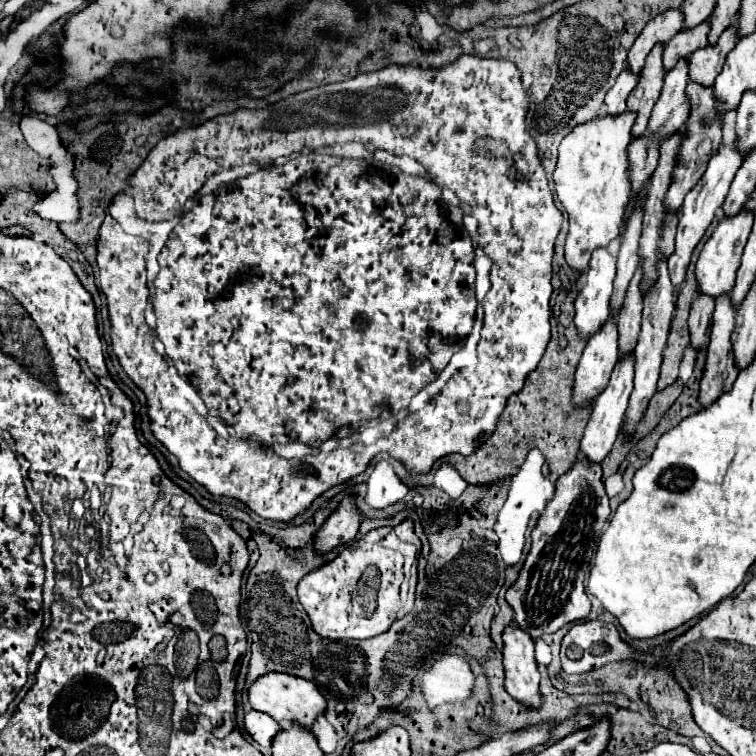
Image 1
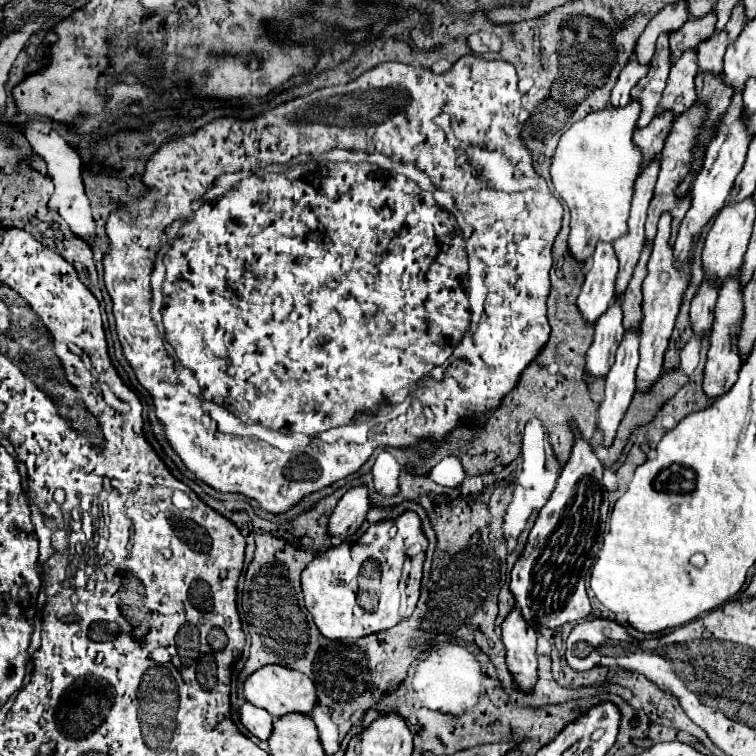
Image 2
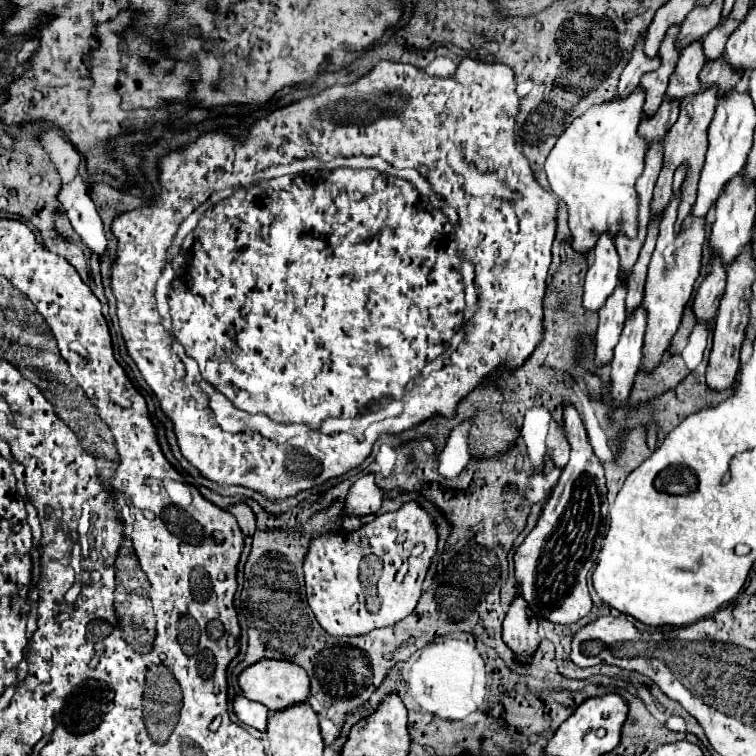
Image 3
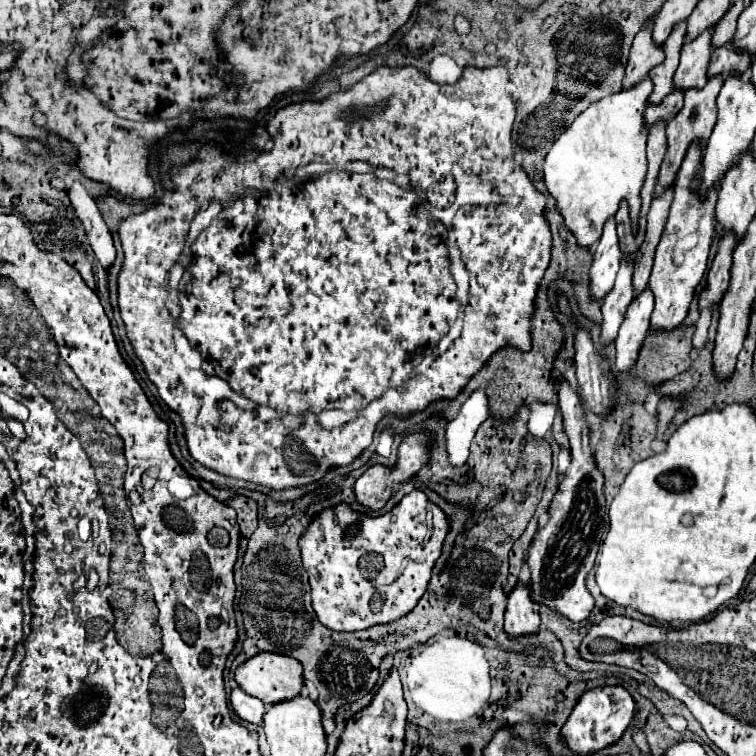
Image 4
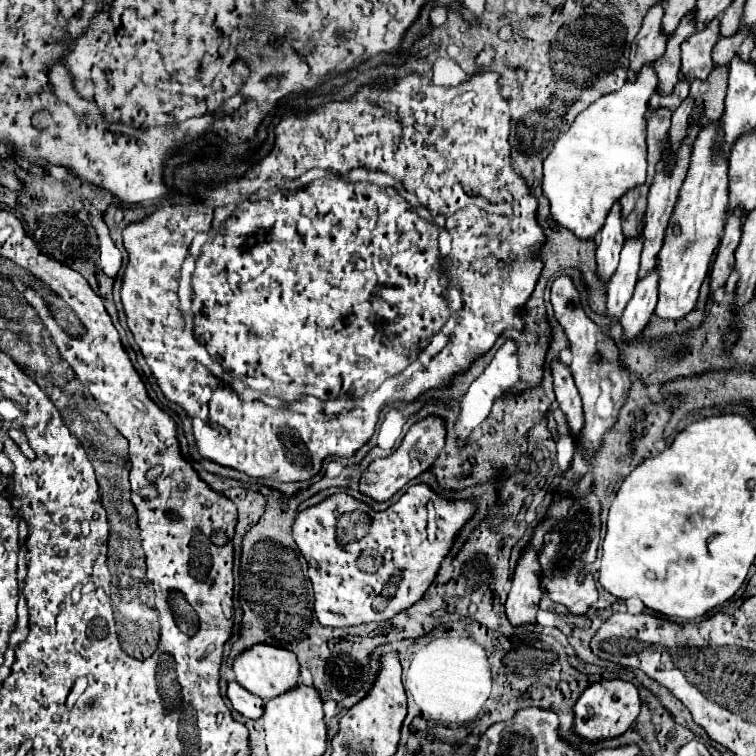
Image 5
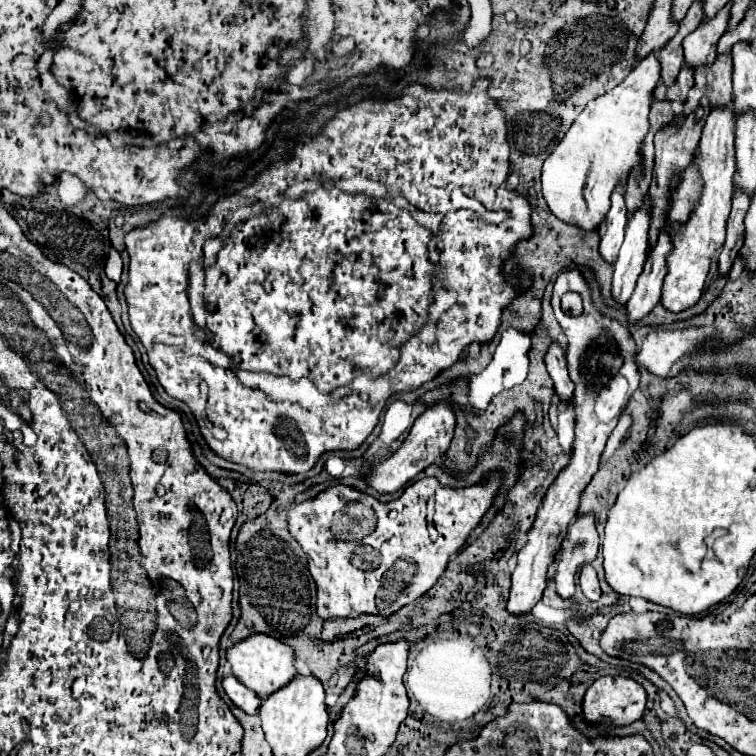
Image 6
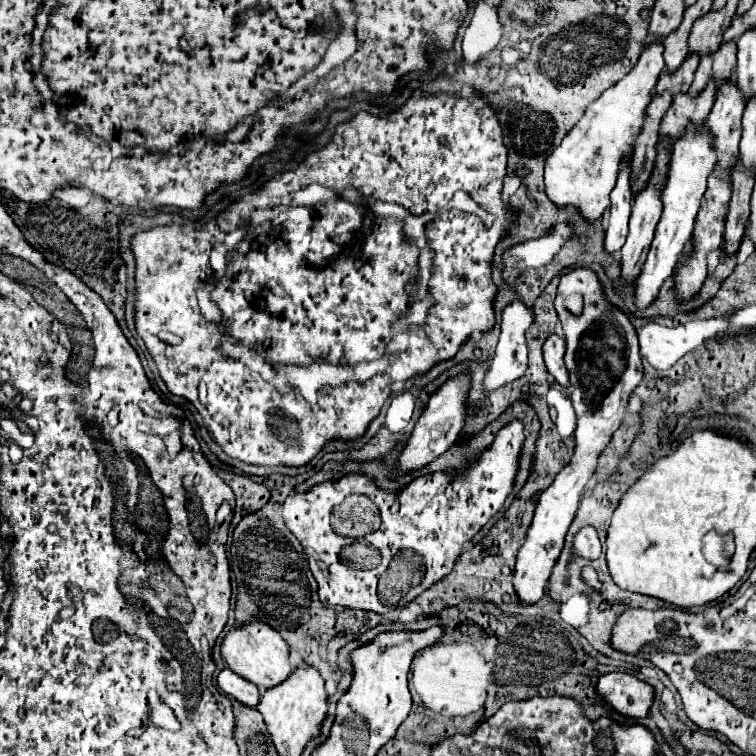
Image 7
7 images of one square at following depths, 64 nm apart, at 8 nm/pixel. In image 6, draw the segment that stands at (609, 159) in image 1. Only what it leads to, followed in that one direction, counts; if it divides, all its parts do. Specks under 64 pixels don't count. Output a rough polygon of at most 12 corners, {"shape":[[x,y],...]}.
{"shape":[[654,54],[588,102],[542,168],[558,220],[596,230],[642,164]]}

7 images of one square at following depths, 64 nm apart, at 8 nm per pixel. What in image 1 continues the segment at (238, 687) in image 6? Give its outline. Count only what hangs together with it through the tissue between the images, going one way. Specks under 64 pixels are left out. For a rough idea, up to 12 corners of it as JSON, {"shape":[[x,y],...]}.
{"shape":[[248,712],[246,722],[250,734],[260,746],[270,748],[282,730],[266,714]]}

